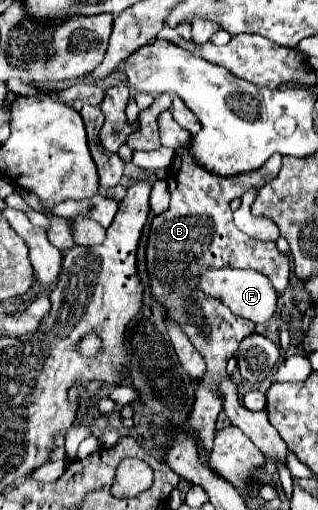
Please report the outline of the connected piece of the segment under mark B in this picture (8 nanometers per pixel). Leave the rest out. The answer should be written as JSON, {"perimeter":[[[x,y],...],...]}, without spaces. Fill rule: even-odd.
{"perimeter":[[[171,110],[159,116],[161,128],[161,144],[167,148],[177,150],[169,170],[167,170],[167,184],[171,192],[171,206],[163,214],[155,216],[149,230],[145,260],[147,260],[147,274],[151,286],[151,298],[161,304],[165,316],[181,326],[187,334],[191,344],[203,356],[207,370],[201,380],[197,380],[195,388],[195,402],[187,416],[187,424],[193,432],[199,432],[199,440],[204,448],[211,453],[215,436],[215,424],[219,414],[223,412],[223,398],[217,392],[217,382],[231,378],[227,374],[227,360],[235,354],[237,344],[255,330],[255,322],[235,316],[227,306],[219,300],[203,294],[195,280],[205,270],[219,270],[225,266],[235,266],[239,269],[254,269],[265,274],[274,288],[283,293],[290,280],[290,260],[277,250],[275,242],[255,240],[243,234],[231,218],[229,202],[239,198],[243,190],[251,186],[263,186],[263,182],[271,182],[281,170],[281,154],[273,154],[261,168],[253,172],[243,172],[237,176],[219,176],[203,166],[191,156],[191,134],[173,120]]]}

